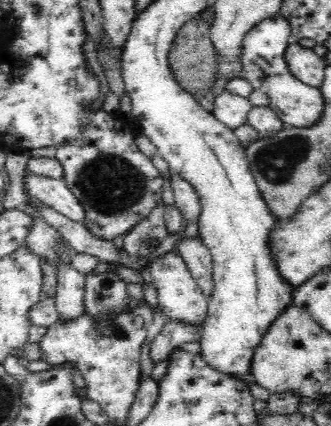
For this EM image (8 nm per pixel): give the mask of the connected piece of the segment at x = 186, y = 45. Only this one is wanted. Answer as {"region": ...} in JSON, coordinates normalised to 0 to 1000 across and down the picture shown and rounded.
{"region":[[[601,38],[562,52],[535,75],[508,143],[523,181],[559,214],[586,223],[592,214],[637,207],[656,188],[662,136],[656,136],[644,96],[634,92],[634,59]]]}

